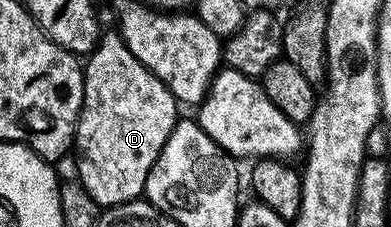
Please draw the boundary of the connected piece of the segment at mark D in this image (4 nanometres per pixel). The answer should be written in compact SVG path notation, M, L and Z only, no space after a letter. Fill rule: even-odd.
M117 31L103 35L97 48L89 53L84 64L82 78L82 109L78 115L78 129L74 132L73 151L78 151L77 179L92 194L99 206L127 204L129 200L137 200L145 193L146 179L164 146L168 142L168 134L180 119L179 101L168 90L168 86L154 76L128 50Z

